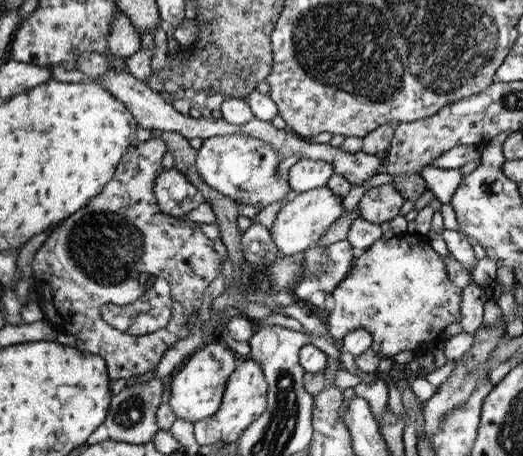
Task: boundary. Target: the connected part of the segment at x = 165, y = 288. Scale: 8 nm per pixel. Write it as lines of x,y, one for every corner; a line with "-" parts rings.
158,278
148,280
147,290
134,302
104,305
103,318
115,329
140,336
161,331
168,325
171,312
170,285
163,278

